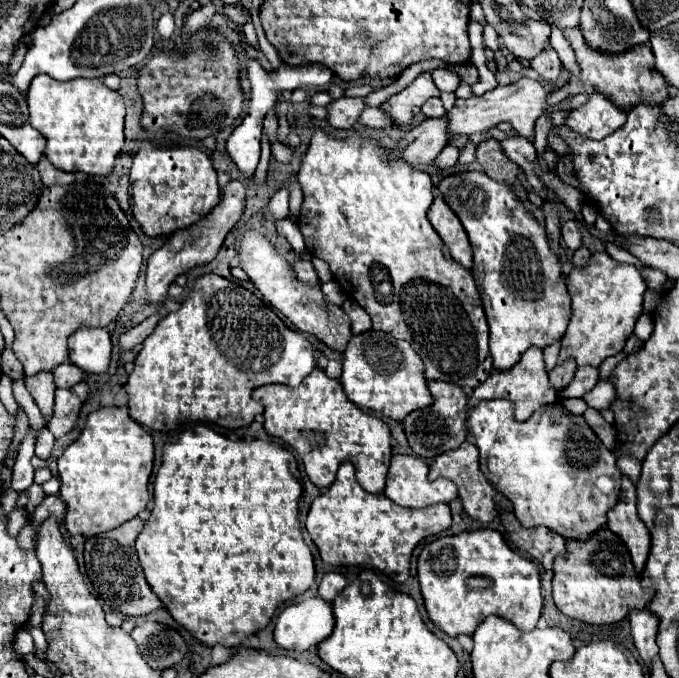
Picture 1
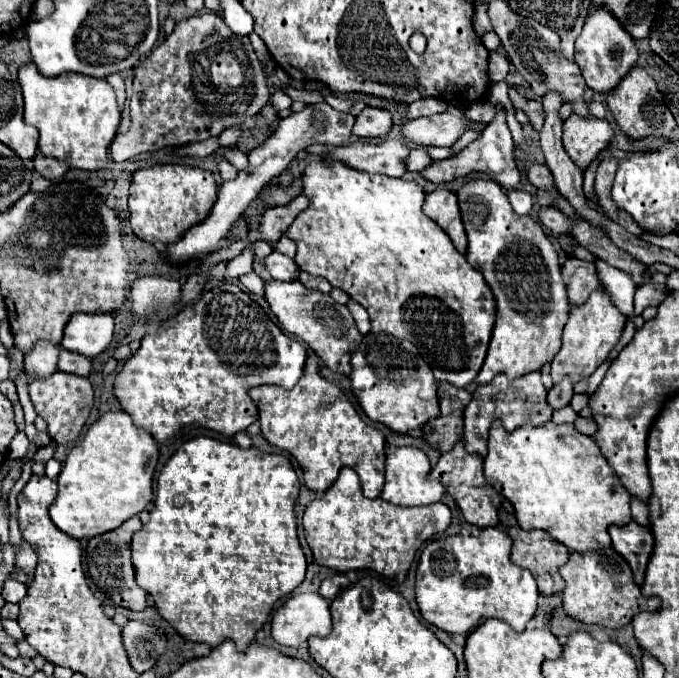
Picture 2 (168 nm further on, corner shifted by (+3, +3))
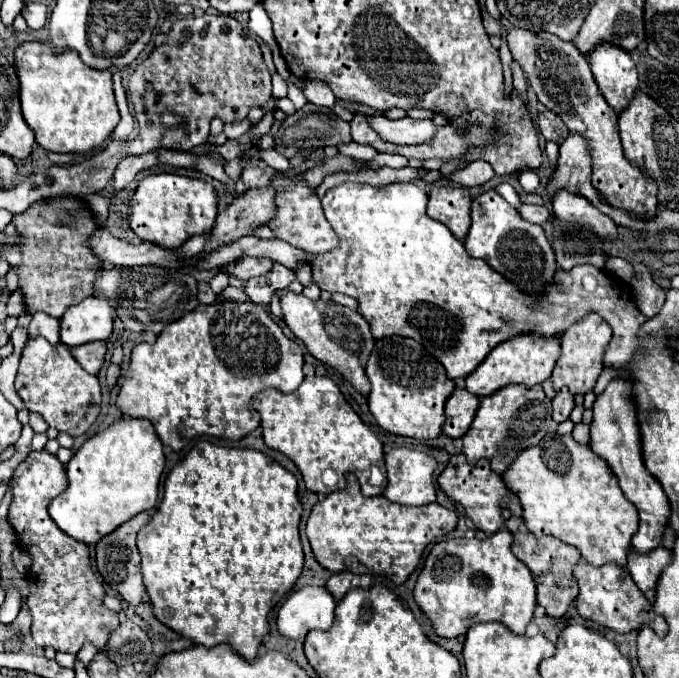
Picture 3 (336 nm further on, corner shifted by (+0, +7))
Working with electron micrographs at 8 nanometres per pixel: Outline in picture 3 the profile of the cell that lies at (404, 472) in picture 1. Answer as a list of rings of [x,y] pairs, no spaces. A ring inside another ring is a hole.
[[[398,447],[398,449],[390,449],[384,455],[386,461],[386,489],[384,489],[384,497],[400,503],[400,505],[428,505],[432,501],[436,501],[436,489],[434,489],[434,469],[436,469],[436,461],[434,457],[416,451],[416,449],[406,449],[406,447]]]

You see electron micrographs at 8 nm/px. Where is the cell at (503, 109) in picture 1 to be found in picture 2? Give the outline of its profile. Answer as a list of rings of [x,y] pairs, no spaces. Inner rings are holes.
[[[449,105],[445,113],[407,121],[403,127],[403,135],[419,145],[451,147],[469,129],[469,125],[475,123],[465,117],[465,109]]]

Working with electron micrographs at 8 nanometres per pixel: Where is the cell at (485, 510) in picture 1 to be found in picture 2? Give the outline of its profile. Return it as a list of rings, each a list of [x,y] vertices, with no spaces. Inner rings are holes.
[[[459,441],[449,453],[441,455],[435,469],[429,473],[431,479],[439,479],[447,491],[457,501],[459,509],[463,511],[463,517],[467,523],[479,525],[479,527],[495,527],[497,525],[497,509],[503,501],[503,497],[485,481],[483,477],[483,457],[477,453],[467,453],[465,443]]]

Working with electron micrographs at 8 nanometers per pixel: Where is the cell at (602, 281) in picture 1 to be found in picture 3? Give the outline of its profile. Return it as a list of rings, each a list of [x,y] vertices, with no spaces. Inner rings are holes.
[[[596,313],[584,317],[576,325],[572,325],[560,337],[562,355],[556,361],[556,367],[554,367],[554,373],[552,373],[554,391],[560,391],[562,387],[568,387],[572,395],[586,395],[588,391],[592,391],[600,373],[602,373],[602,357],[604,357],[604,349],[606,349],[610,337],[612,337],[612,329]]]

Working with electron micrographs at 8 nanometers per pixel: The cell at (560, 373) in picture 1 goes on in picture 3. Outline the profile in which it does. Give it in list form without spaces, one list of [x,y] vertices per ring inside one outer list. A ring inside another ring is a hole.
[[[562,389],[560,393],[556,393],[556,397],[552,399],[552,419],[556,423],[562,423],[570,417],[572,409],[574,409],[574,399],[568,393],[568,389]]]

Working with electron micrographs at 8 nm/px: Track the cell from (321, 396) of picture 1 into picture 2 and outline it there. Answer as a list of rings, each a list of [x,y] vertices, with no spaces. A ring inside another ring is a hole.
[[[305,373],[299,383],[287,391],[277,385],[259,385],[249,391],[249,397],[259,407],[263,437],[289,451],[305,473],[305,485],[313,491],[325,491],[339,475],[341,467],[351,467],[361,479],[363,495],[375,499],[383,489],[385,437],[379,429],[367,425],[349,399],[335,383],[329,383],[319,373]]]

